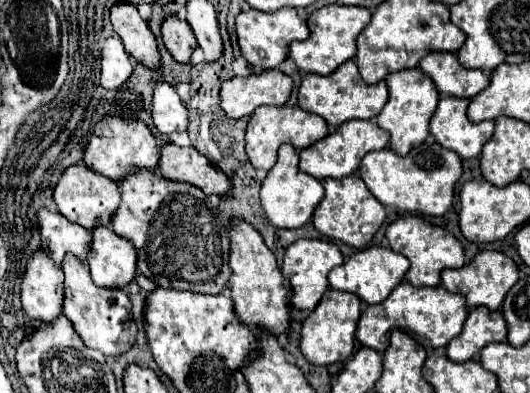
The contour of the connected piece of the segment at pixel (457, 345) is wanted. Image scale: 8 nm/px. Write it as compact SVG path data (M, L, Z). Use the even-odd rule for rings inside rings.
M474 308L470 310L460 336L456 336L448 344L446 354L454 362L472 360L486 344L504 342L506 334L508 334L508 328L500 310L490 312L488 308Z

